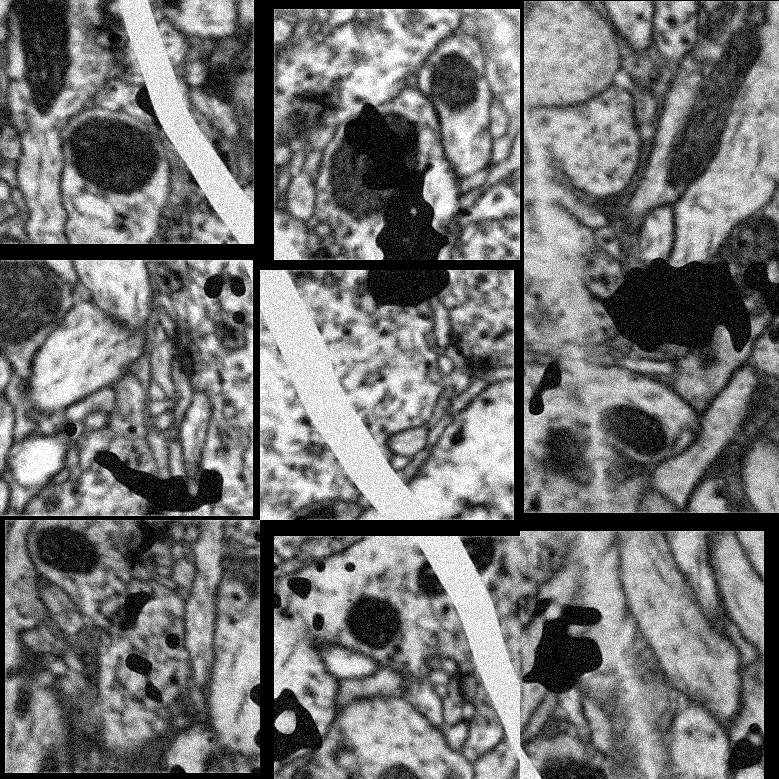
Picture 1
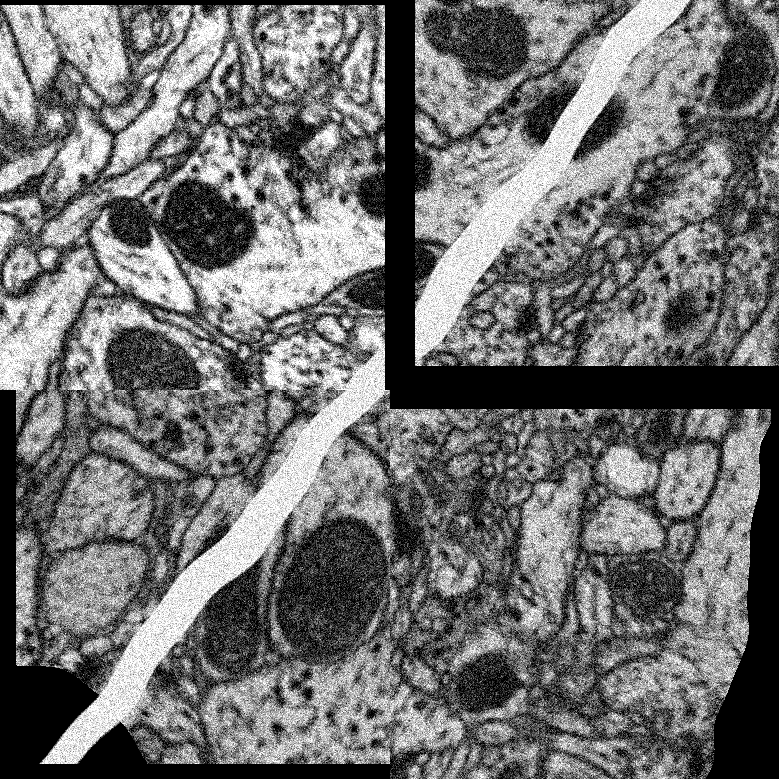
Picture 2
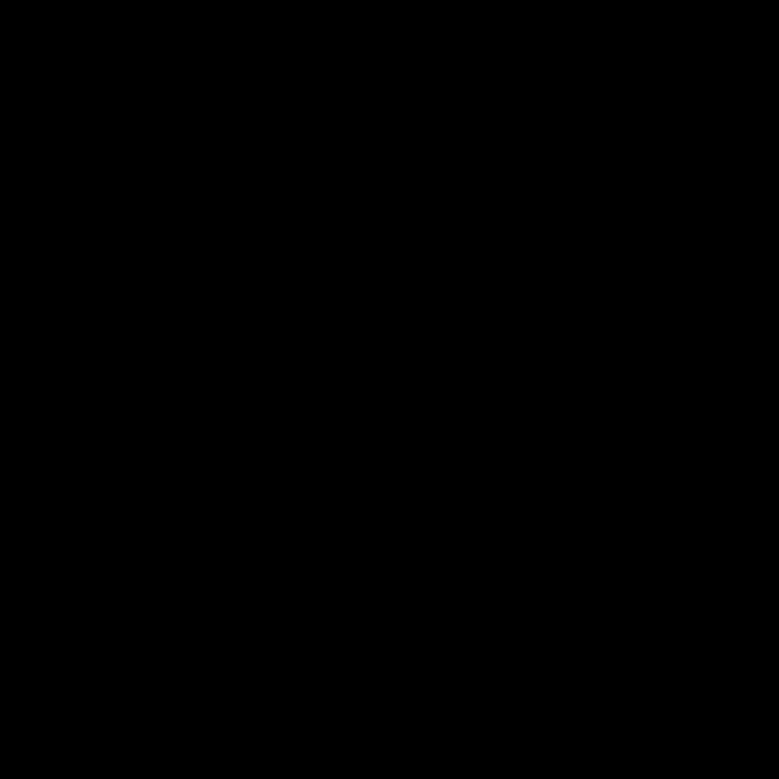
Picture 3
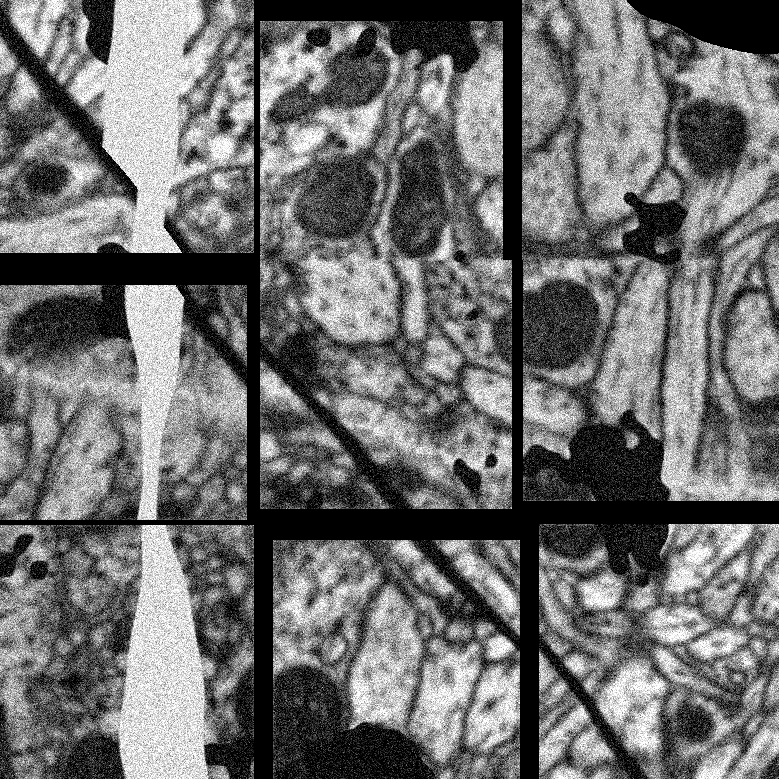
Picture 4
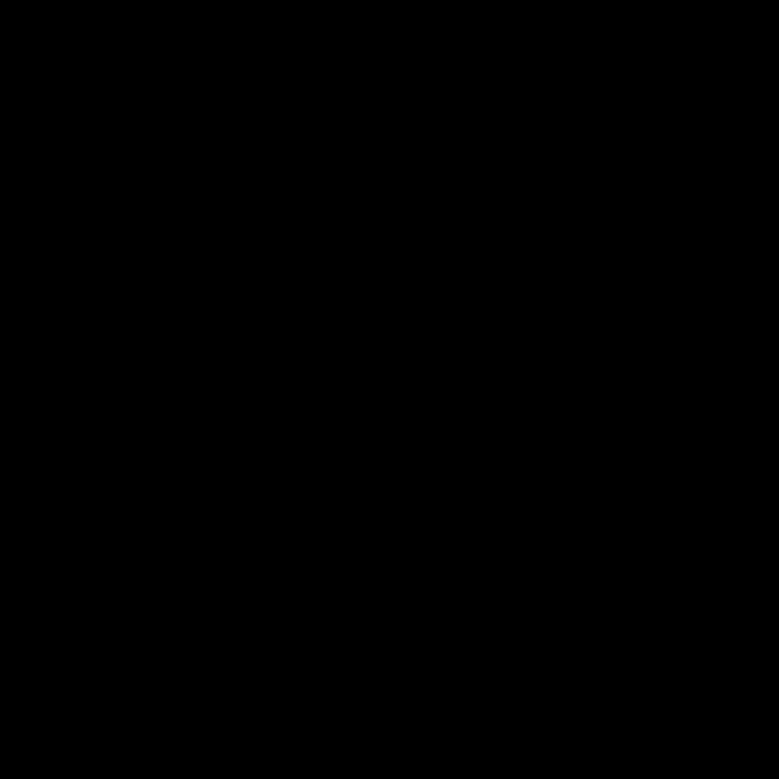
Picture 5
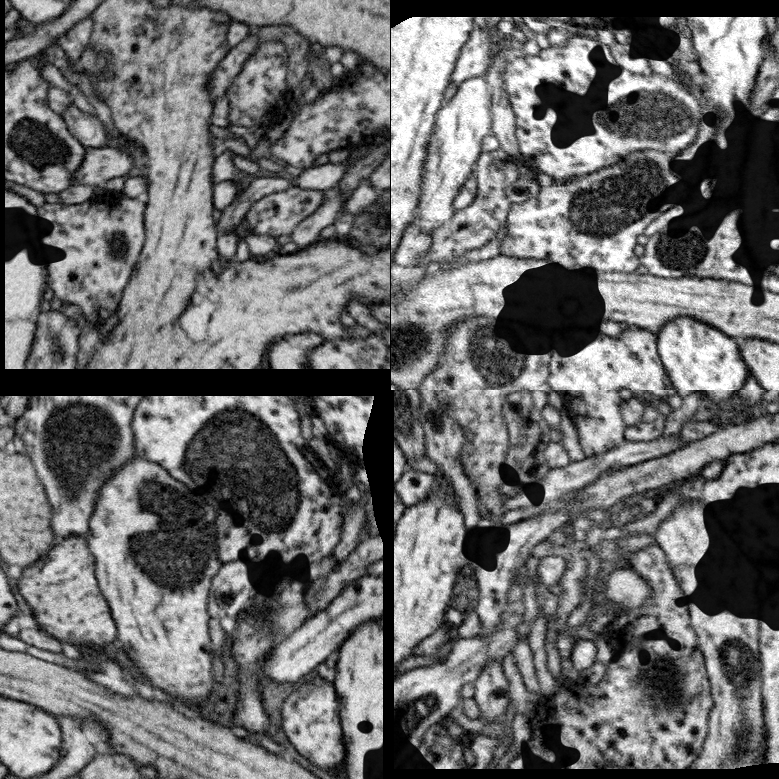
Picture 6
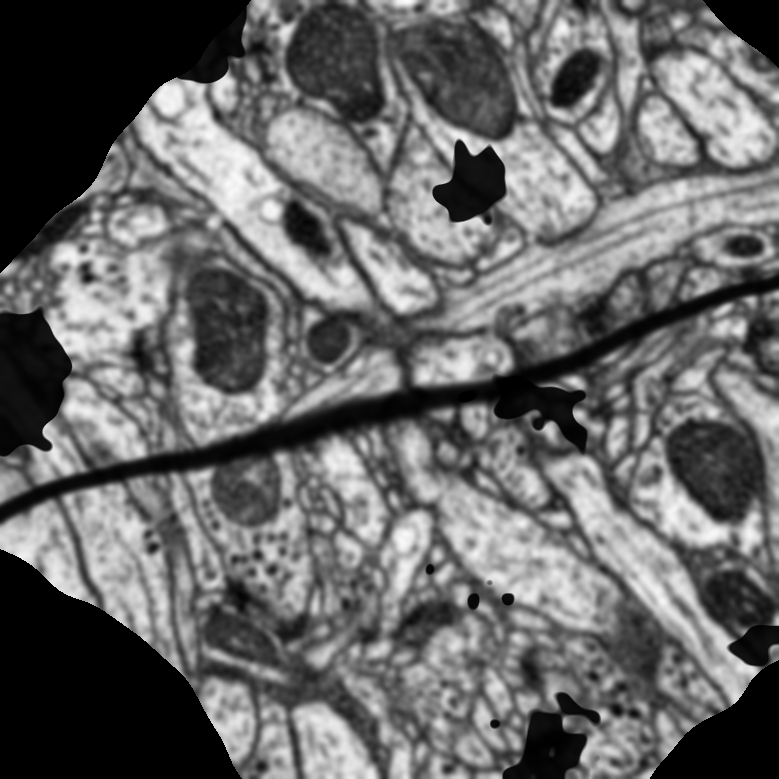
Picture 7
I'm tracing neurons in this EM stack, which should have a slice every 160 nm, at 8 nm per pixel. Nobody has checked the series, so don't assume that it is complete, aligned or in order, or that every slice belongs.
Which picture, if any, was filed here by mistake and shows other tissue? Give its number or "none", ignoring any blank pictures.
none

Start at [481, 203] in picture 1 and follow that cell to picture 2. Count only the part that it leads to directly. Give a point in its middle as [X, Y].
[116, 443]

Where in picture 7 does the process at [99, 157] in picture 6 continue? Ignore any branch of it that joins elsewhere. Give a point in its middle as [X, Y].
[617, 443]

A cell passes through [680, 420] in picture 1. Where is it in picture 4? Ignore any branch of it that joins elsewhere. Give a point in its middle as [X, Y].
[493, 395]

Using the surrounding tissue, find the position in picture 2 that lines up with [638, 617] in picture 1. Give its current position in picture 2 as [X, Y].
[144, 79]

